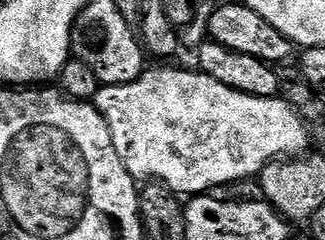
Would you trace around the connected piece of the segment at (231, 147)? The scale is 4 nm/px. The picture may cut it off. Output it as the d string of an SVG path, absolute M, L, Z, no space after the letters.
M148 68L133 83L125 83L124 85L104 85L99 90L99 94L94 99L94 106L98 109L99 114L105 119L105 123L109 123L109 131L113 135L113 147L117 147L117 155L121 159L121 163L125 163L125 171L129 171L129 175L136 179L146 179L148 182L162 181L163 184L169 186L174 193L180 195L203 195L208 191L215 191L218 185L231 185L234 181L243 181L246 177L254 178L259 175L266 165L280 159L295 159L300 155L306 154L309 149L309 130L307 124L296 111L295 106L290 100L284 99L282 96L274 97L254 97L253 95L245 95L241 91L237 91L233 87L225 87L223 83L217 83L217 79L213 79L209 75L205 75L201 71L190 73L187 69L151 69Z

